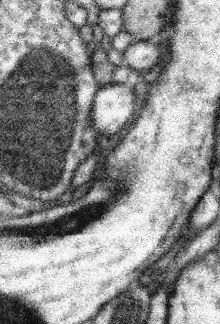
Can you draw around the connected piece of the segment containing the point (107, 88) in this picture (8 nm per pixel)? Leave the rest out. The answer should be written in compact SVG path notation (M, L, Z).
M106 83L91 99L90 127L96 136L107 136L125 128L133 118L133 91L121 83Z

